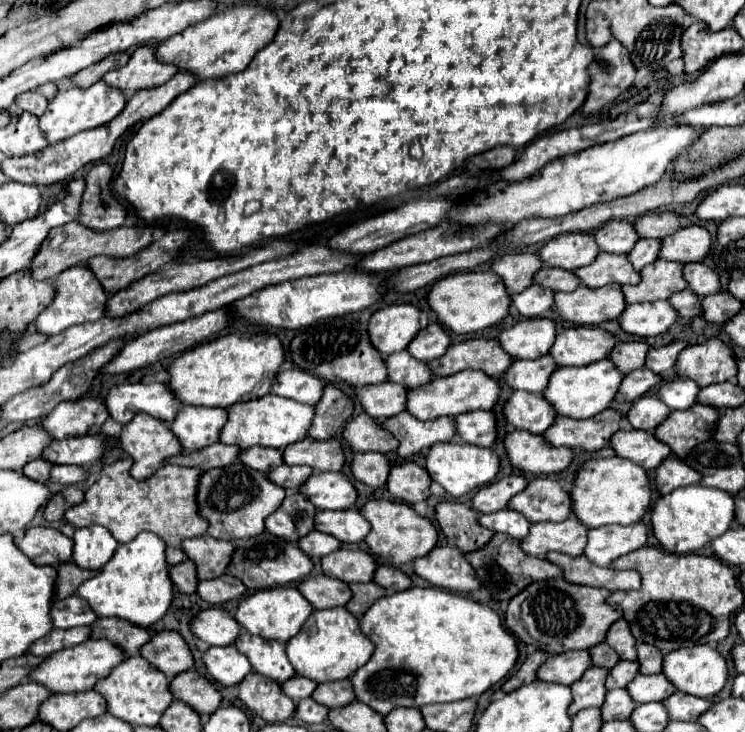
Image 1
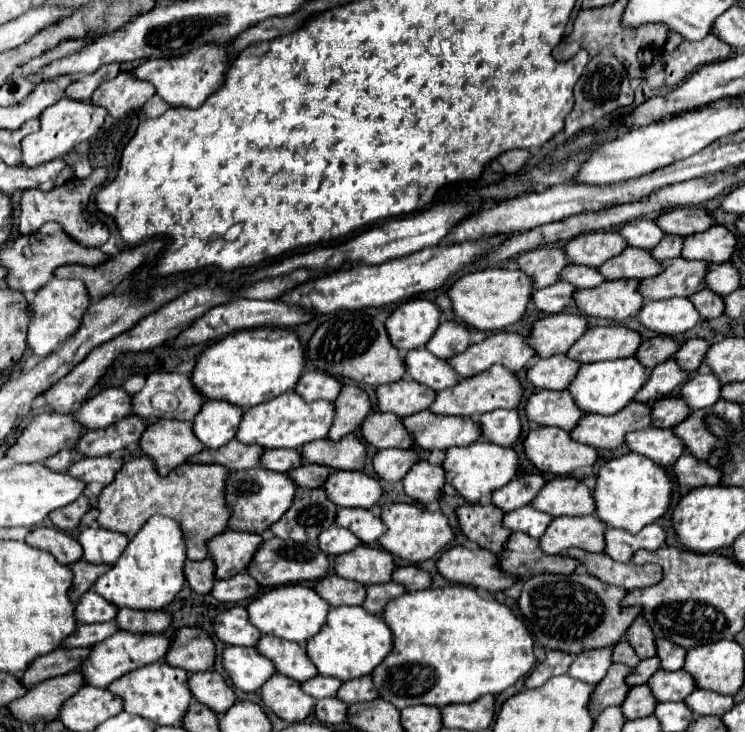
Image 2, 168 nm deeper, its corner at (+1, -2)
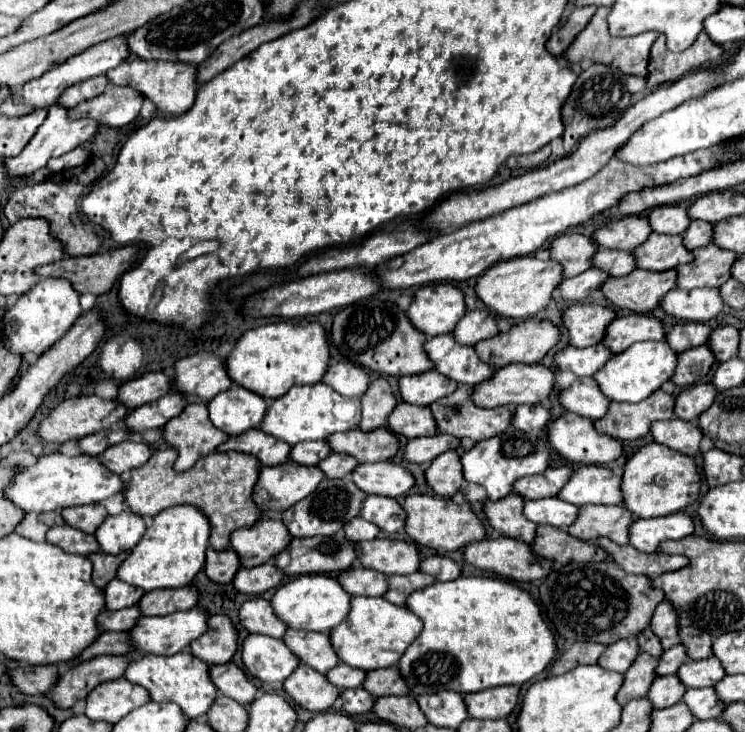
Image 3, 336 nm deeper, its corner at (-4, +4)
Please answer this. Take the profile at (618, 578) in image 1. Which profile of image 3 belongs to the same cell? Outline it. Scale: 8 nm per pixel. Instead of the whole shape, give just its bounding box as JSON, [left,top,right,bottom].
[597,537,689,577]

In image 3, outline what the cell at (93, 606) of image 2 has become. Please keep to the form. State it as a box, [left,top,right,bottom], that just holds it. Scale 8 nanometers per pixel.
[105,581,143,611]

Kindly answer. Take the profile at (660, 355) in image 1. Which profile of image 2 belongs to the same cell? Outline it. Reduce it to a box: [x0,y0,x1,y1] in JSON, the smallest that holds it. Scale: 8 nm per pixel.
[674,339,710,373]

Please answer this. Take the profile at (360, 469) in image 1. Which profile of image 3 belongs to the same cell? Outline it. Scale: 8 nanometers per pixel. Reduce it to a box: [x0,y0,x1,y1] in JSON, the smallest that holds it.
[403,435,459,465]

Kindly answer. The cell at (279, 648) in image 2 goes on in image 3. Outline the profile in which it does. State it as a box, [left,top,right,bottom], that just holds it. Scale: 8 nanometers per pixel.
[283,629,339,673]

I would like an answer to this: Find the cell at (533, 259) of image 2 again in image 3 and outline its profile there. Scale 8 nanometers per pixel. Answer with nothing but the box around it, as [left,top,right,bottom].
[549,233,597,277]

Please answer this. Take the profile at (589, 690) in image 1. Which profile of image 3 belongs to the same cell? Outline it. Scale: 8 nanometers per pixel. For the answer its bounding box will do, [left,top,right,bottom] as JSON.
[617,653,657,705]

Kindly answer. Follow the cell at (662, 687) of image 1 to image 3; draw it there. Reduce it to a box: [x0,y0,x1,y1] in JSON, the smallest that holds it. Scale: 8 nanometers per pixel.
[675,657,725,689]

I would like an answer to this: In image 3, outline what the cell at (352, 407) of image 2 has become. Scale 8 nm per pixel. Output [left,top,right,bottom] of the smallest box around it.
[361,379,397,431]

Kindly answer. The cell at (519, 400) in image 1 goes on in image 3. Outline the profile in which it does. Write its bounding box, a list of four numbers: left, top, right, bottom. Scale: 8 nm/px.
[557,377,609,419]

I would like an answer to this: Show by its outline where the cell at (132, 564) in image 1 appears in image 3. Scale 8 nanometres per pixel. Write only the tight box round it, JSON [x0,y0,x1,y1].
[117,505,209,591]

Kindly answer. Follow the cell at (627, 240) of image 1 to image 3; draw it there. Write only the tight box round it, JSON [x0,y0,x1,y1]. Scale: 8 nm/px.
[647,205,689,235]

